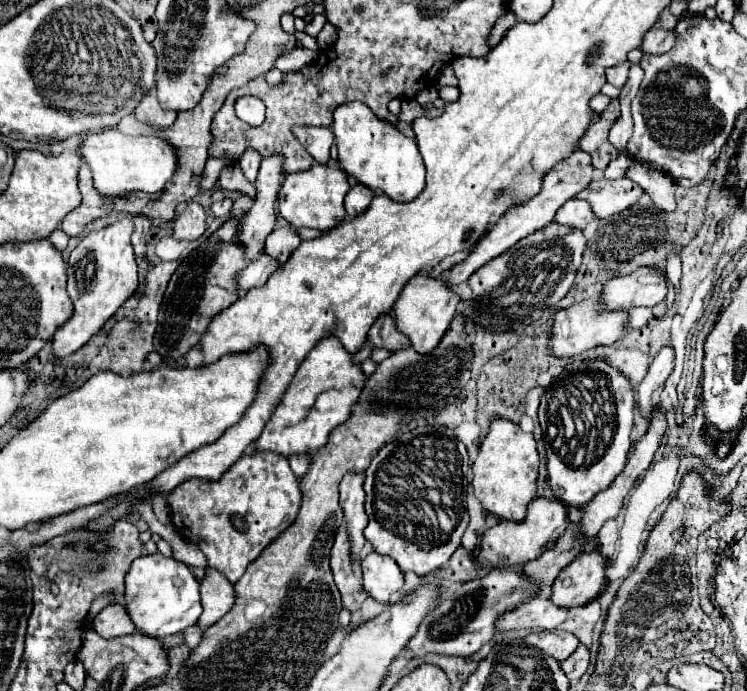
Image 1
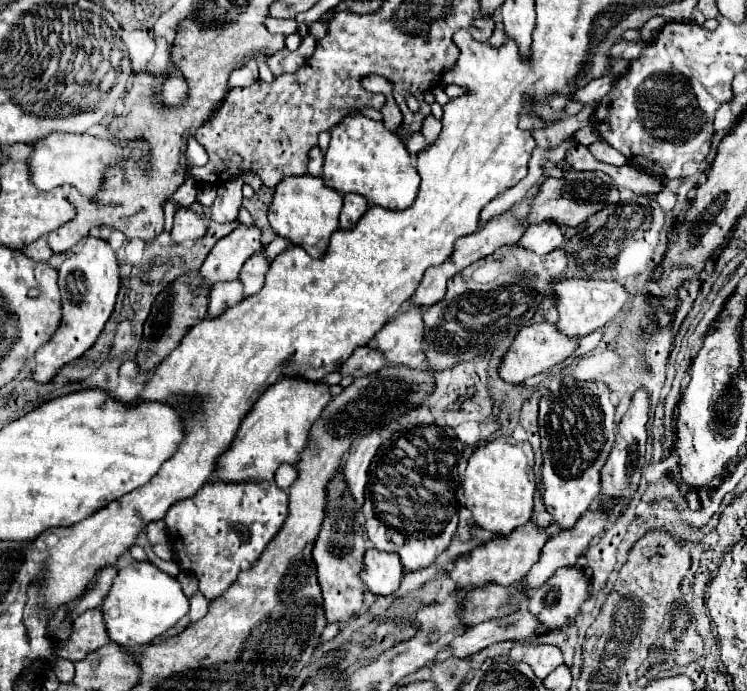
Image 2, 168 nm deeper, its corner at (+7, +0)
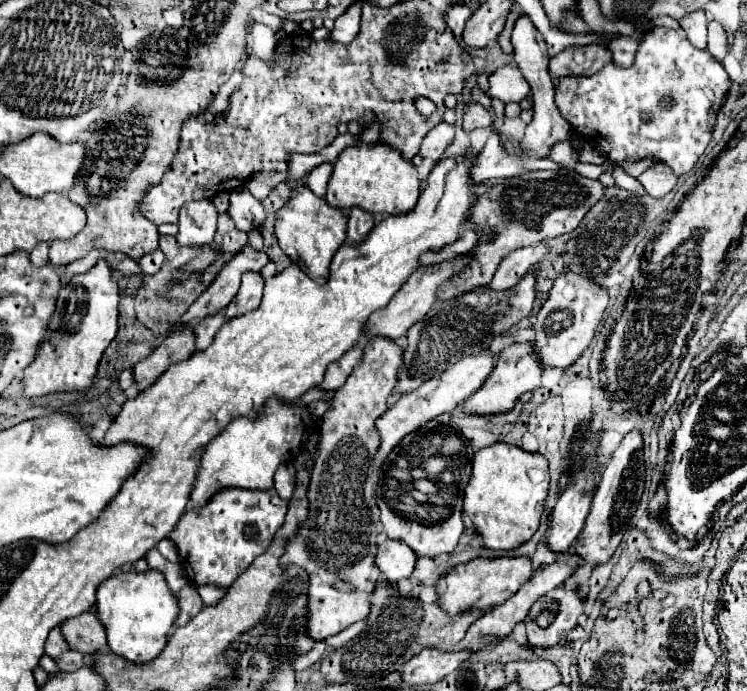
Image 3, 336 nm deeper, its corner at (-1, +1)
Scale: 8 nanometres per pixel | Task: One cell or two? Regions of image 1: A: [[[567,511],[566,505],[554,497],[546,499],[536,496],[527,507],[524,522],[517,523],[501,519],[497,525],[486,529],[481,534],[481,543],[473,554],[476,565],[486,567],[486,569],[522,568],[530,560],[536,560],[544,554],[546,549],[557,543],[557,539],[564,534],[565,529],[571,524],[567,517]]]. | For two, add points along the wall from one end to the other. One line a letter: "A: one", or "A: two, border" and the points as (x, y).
A: one

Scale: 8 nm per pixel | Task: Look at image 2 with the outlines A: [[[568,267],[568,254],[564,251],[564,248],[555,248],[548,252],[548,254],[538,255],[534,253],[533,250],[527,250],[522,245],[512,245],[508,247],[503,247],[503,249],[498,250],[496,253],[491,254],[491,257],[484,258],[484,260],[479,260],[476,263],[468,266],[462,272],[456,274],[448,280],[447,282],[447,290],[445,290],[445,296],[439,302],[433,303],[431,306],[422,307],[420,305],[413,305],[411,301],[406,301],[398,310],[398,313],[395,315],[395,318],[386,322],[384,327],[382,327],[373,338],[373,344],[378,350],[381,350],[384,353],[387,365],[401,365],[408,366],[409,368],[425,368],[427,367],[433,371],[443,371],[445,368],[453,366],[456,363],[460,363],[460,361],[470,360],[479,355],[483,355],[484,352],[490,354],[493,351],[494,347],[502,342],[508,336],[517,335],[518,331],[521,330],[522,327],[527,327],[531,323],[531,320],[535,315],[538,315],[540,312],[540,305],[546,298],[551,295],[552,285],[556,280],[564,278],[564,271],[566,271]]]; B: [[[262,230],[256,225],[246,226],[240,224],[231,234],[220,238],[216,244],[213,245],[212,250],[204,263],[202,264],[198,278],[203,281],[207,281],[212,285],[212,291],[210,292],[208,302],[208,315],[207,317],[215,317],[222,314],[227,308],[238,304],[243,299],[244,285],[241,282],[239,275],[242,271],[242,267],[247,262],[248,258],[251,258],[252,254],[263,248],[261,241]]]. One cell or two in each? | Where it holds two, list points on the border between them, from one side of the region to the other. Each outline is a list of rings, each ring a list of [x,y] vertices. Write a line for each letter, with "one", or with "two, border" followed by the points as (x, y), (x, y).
A: two, border (425, 307), (422, 312), (423, 324), (426, 329), (423, 350), (426, 358), (425, 366)
B: two, border (238, 276), (236, 279), (218, 281), (213, 287)

